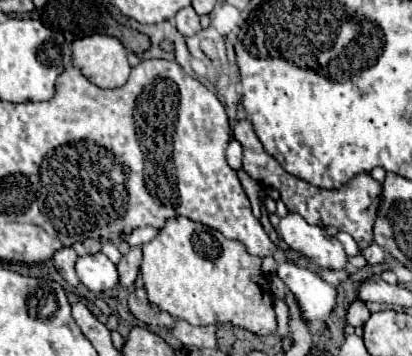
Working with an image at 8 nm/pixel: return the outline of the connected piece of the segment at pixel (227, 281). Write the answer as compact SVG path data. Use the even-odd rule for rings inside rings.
M187 217L169 219L161 229L161 233L153 241L143 245L141 275L145 281L145 291L149 295L149 301L161 307L161 311L167 311L175 319L183 319L191 325L233 323L257 335L269 335L277 331L269 281L261 273L261 257L249 255L239 241L231 241L223 237L223 233L209 229L201 223L195 223Z

